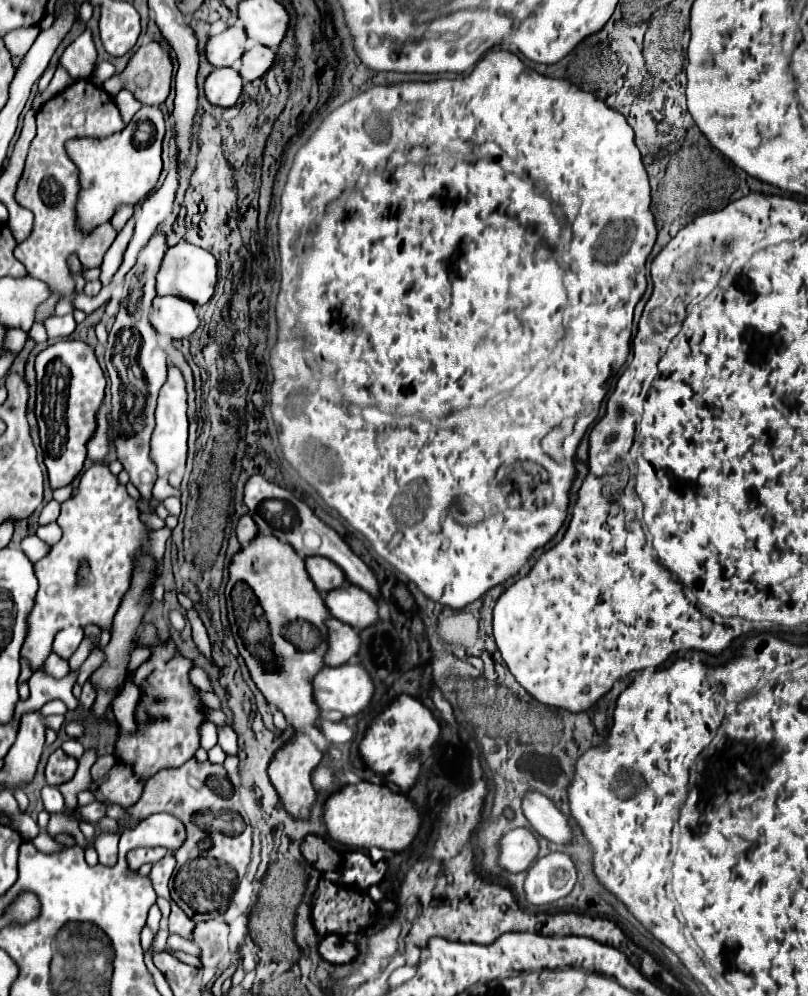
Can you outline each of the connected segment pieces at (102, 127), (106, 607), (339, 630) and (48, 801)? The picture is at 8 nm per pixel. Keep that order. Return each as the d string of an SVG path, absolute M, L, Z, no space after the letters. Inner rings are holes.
M88 79L72 83L68 89L46 101L36 115L36 123L38 123L38 133L30 145L26 169L16 189L18 205L34 213L34 229L32 235L14 249L14 257L26 267L30 275L44 279L54 291L54 295L36 310L36 321L44 321L51 316L55 305L75 290L68 257L76 255L84 267L100 267L104 253L118 235L110 221L96 227L94 231L84 231L80 227L76 219L80 171L68 157L64 145L74 137L104 139L108 135L122 131L126 123L122 121L112 95L108 95L104 89L98 89Z
M112 461L110 469L106 463L94 463L80 477L74 495L72 485L54 489L54 499L60 503L64 501L60 517L56 521L62 527L64 535L52 547L52 551L34 565L40 589L36 593L36 603L26 619L28 631L22 645L22 657L30 661L32 671L38 669L50 655L52 639L62 627L86 627L88 623L96 623L98 627L110 629L110 621L130 587L134 555L142 547L142 543L146 543L150 553L158 561L162 561L164 543L172 535L172 531L144 531L136 499L128 495L126 487L116 477L122 469L122 463L118 461ZM82 567L88 571L86 577L80 577Z
M330 617L328 631L330 631L330 649L328 649L330 667L340 667L358 655L362 641L360 633L354 627L348 627L346 623Z
M46 785L44 789L42 789L42 801L44 801L44 809L48 811L48 813L62 813L62 815L76 815L74 811L70 811L68 807L66 807L66 803L64 803L64 797L62 797L62 793L56 789L56 787L50 787L50 785Z

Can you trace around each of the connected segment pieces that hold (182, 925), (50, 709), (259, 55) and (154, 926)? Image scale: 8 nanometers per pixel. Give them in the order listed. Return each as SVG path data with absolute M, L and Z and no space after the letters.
M170 899L170 905L172 905L172 913L170 913L170 919L168 919L168 929L170 933L178 933L182 935L184 939L192 941L192 931L194 931L194 921Z
M54 699L54 701L48 701L40 711L42 711L44 717L48 717L48 715L66 715L66 705L62 701Z
M256 45L256 47L248 49L244 53L242 67L240 67L240 75L242 75L244 83L260 79L274 65L274 57L276 57L276 53L270 47Z
M156 904L152 905L148 912L146 925L153 931L154 937L160 927L161 912Z

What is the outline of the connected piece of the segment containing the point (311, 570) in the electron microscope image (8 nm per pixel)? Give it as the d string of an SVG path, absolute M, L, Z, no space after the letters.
M306 557L306 569L320 593L328 593L346 583L344 571L326 557Z

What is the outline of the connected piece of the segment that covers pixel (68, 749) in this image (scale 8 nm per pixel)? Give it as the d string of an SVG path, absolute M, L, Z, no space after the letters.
M68 739L66 743L62 743L62 751L64 751L66 755L74 757L74 759L80 759L80 757L82 757L82 753L84 753L84 749L82 749L80 741L76 741L76 739Z

